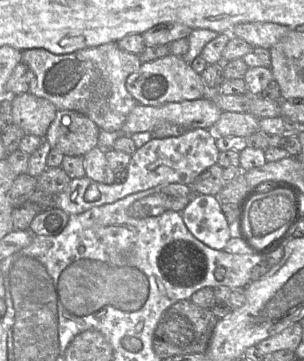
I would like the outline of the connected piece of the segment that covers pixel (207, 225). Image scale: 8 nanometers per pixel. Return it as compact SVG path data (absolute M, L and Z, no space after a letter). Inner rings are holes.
M191 194L191 201L181 212L181 215L188 230L212 249L223 250L231 238L229 223L222 212L221 202L216 196Z

